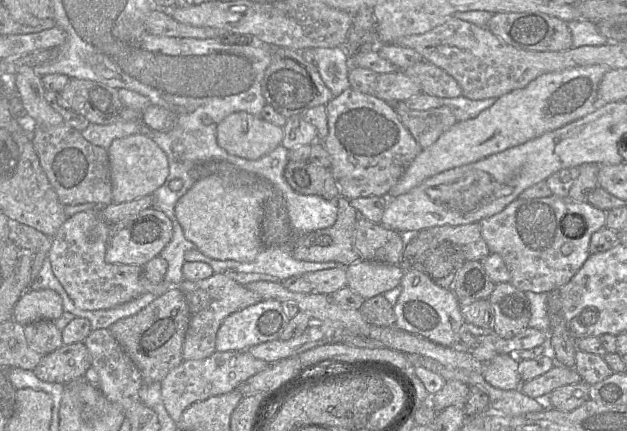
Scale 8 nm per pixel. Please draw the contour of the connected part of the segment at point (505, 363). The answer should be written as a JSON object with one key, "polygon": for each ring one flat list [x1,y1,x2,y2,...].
{"polygon":[[497,354,483,369,485,380,502,390,518,390,522,384,519,360,514,355]]}

